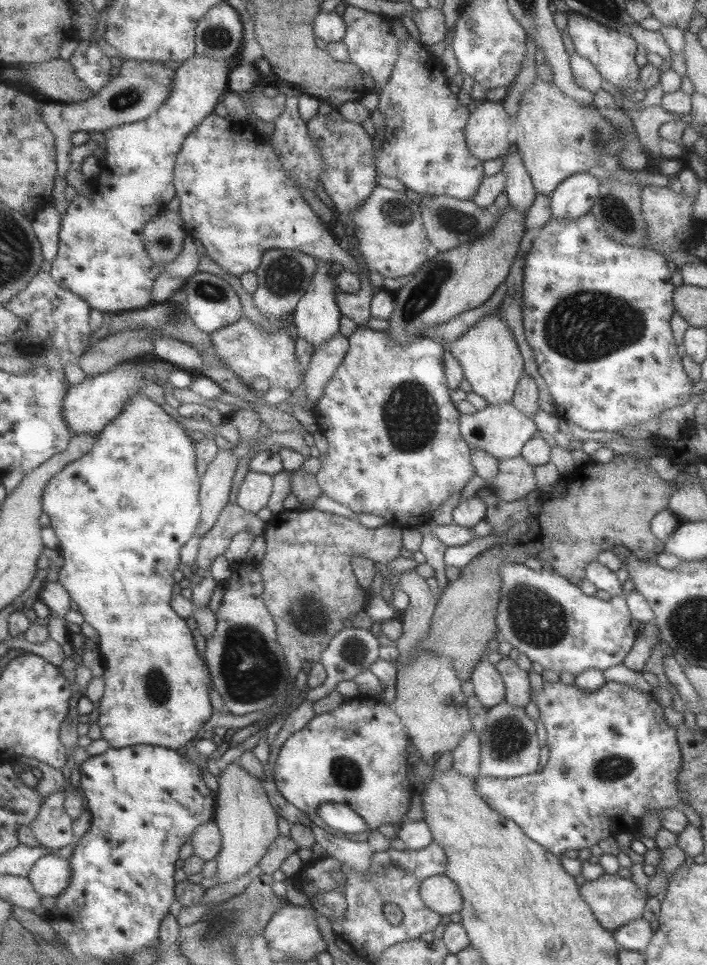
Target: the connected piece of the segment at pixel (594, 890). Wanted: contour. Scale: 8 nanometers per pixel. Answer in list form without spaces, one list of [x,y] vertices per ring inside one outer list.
[[[606,873],[595,880],[585,881],[578,886],[578,893],[589,905],[597,922],[610,933],[632,920],[641,918],[647,899],[644,890],[637,887],[630,879]]]

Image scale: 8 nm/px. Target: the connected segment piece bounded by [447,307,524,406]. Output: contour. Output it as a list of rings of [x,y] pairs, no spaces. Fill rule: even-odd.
[[[501,307],[488,312],[479,319],[467,332],[457,340],[447,344],[447,350],[458,360],[463,376],[471,386],[471,392],[485,399],[486,406],[495,406],[503,402],[510,402],[515,386],[522,378],[523,360],[519,355],[517,343],[505,324],[505,317]],[[496,311],[500,311],[499,313]]]

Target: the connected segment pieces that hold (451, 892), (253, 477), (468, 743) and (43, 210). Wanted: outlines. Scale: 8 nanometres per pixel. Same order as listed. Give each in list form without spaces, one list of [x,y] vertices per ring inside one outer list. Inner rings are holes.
[[[434,875],[423,879],[419,896],[427,908],[440,915],[458,913],[462,907],[458,886],[445,875]]]
[[[250,473],[243,480],[236,496],[237,503],[243,510],[255,515],[266,506],[272,491],[272,476],[265,473]]]
[[[469,731],[461,737],[459,745],[452,750],[452,769],[463,776],[475,778],[478,775],[480,761],[479,737]]]
[[[53,204],[41,207],[31,218],[32,231],[39,242],[43,259],[50,262],[57,256],[60,214]]]

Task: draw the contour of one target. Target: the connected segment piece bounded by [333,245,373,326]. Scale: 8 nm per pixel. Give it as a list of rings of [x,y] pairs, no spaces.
[[[347,245],[347,252],[359,267],[359,278],[362,280],[360,282],[360,289],[355,294],[348,295],[337,288],[334,290],[333,298],[337,303],[339,312],[343,316],[354,320],[358,326],[366,326],[366,321],[370,317],[370,300],[373,294],[369,285],[369,270],[365,266],[365,263],[363,263],[361,255],[357,254],[357,251],[351,245]]]

